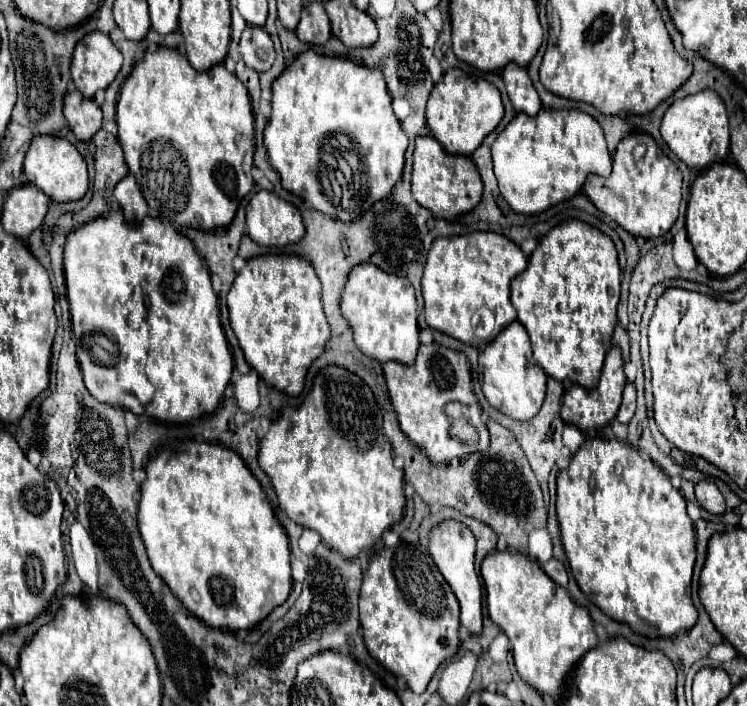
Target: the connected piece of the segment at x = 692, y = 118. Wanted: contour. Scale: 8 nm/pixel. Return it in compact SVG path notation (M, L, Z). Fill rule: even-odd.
M697 92L675 100L661 120L661 138L669 150L693 170L723 160L729 150L729 120L725 104L715 92Z

